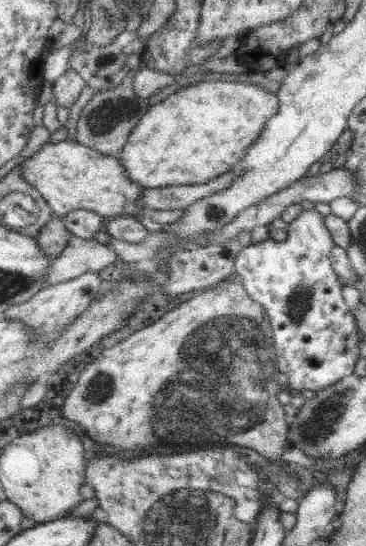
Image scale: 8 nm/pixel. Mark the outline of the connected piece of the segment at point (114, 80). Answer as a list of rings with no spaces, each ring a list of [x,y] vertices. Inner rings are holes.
[[[125,30],[117,39],[114,39],[115,43],[113,45],[107,45],[107,47],[99,47],[99,45],[93,43],[84,43],[87,46],[89,55],[87,53],[85,55],[74,55],[73,59],[71,59],[71,67],[87,80],[87,84],[95,90],[96,94],[117,88],[119,85],[122,85],[135,67],[140,67],[143,63],[143,56],[147,52],[150,38],[151,35],[145,38],[141,37],[137,30]]]

